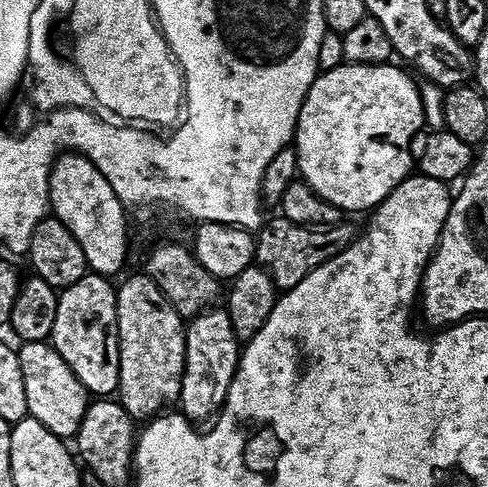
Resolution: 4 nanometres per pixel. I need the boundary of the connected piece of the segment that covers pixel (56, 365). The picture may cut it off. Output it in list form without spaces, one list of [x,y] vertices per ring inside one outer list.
[[[25,341],[19,346],[22,380],[26,386],[28,416],[38,419],[54,435],[75,438],[78,427],[88,410],[90,394],[86,386],[66,367],[66,359],[48,341]]]

